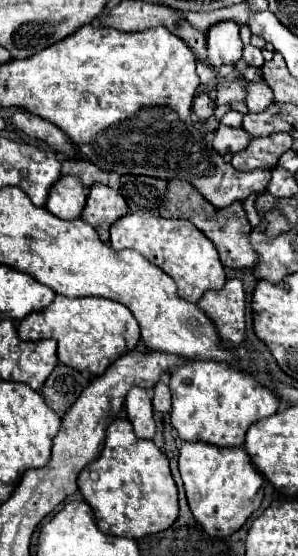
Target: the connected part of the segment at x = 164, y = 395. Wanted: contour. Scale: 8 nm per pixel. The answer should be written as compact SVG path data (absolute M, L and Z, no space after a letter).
M164 381L156 383L152 403L154 403L154 409L160 411L160 413L168 413L170 411L170 389L168 389L168 385Z

